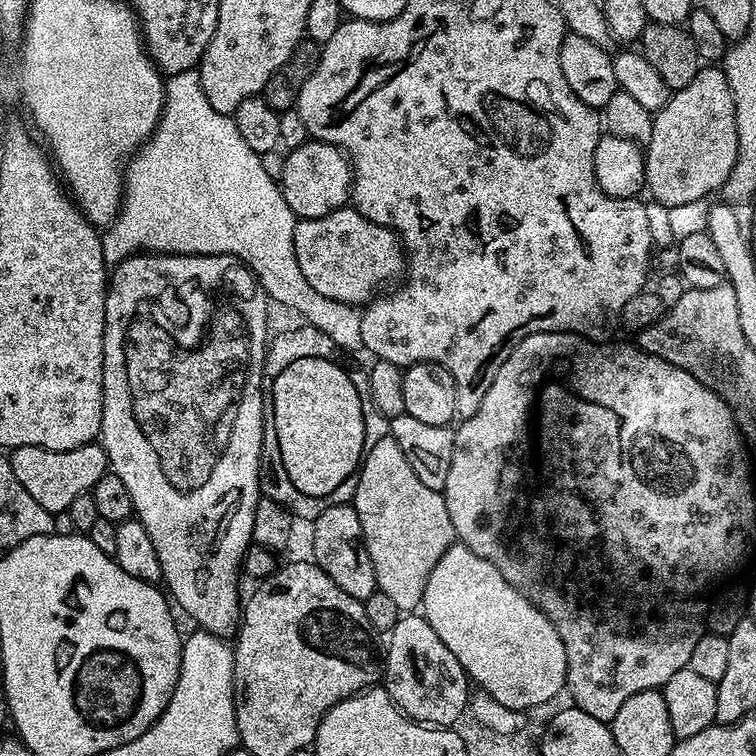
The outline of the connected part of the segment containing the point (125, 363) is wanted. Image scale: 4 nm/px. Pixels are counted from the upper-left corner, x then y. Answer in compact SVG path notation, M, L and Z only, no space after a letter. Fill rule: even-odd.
M171 252L128 256L115 265L110 272L108 297L104 307L104 405L99 443L108 455L111 475L122 478L123 484L126 485L135 519L140 520L142 526L146 526L146 534L150 534L150 542L154 542L162 584L167 595L174 604L176 599L175 607L180 607L196 623L193 625L225 638L235 637L236 629L240 626L242 565L244 556L253 543L254 510L262 498L260 447L266 439L262 406L266 402L264 356L270 340L268 308L270 309L270 301L264 295L260 283L248 266L240 263L236 256L178 256Z

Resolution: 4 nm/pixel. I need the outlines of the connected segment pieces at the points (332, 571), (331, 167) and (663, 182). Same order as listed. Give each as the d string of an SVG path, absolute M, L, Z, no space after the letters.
M337 502L334 506L325 508L324 512L311 521L312 556L311 559L323 572L330 574L350 598L365 601L378 589L374 578L374 566L370 562L370 554L364 545L362 526L358 522L358 514L351 503Z
M309 139L285 155L282 178L278 181L286 206L297 218L322 218L349 203L352 190L352 165L349 157L340 153L335 144Z
M708 66L701 67L700 71L696 73L694 82L690 82L690 86L685 88L675 89L669 95L666 106L661 108L659 112L655 113L652 121L652 136L648 139L646 145L646 155L644 157L644 178L646 181L647 191L652 191L651 199L655 203L664 205L665 208L677 208L683 204L694 204L703 201L703 196L708 196L711 192L719 190L723 184L729 183L732 175L732 169L736 167L736 158L738 155L738 138L736 137L736 107L734 106L734 98L732 91L728 85L728 79L724 73L723 67L716 66L716 68L708 68Z

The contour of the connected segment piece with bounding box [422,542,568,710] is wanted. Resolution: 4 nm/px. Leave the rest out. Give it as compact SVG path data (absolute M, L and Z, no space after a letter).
M453 542L446 550L446 554L442 554L442 558L438 558L438 566L434 566L434 570L430 570L430 582L426 582L426 590L424 591L422 615L425 620L430 622L430 626L434 626L434 634L438 634L438 638L442 638L442 642L446 642L446 650L450 650L450 654L454 654L454 658L458 658L458 662L464 668L469 681L475 687L477 684L476 688L495 700L496 703L501 703L502 706L508 708L529 710L528 708L536 708L539 704L554 699L559 692L565 691L568 682L568 659L558 634L553 630L551 624L520 595L517 585L512 580L502 578L502 574L493 564L486 562L486 558L478 558L478 554L474 554L465 544Z

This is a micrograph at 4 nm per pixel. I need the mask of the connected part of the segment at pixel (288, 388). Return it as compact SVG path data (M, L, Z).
M299 358L270 384L276 423L274 439L280 447L278 460L288 480L304 496L339 493L348 475L350 480L359 469L366 451L365 401L360 399L356 380L348 377L335 362L332 358Z

